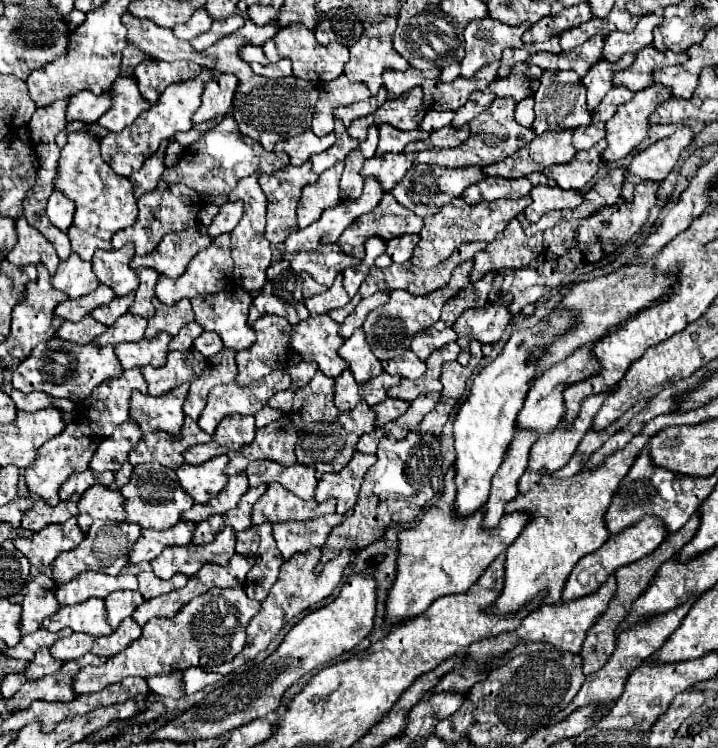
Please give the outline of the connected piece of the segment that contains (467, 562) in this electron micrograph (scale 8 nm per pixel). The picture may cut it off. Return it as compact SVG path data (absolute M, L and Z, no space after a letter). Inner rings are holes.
M451 465L447 471L445 491L437 505L429 507L415 529L399 533L397 579L387 597L387 623L395 625L409 617L421 615L437 597L465 593L481 577L489 563L519 537L531 519L531 513L513 511L503 515L497 527L483 529L485 505L467 517L459 517L455 513L455 493L455 467Z

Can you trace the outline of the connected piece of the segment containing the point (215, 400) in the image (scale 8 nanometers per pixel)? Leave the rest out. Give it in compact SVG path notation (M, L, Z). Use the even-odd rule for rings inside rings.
M275 373L273 377L257 381L253 387L239 387L235 383L215 387L207 397L207 407L203 409L197 425L213 435L221 419L229 415L253 415L259 407L267 405L267 395L271 389L287 389L291 385L287 373Z

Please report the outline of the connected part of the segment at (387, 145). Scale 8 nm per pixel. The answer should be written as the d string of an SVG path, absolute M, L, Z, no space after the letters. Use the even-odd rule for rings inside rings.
M379 125L379 147L377 147L377 157L383 157L385 153L401 153L403 147L411 141L427 139L429 133L423 133L421 129L415 131L399 131L391 125Z

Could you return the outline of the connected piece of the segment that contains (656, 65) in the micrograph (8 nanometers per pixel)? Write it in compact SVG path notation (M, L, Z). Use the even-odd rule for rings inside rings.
M651 45L641 49L635 55L635 61L629 69L619 71L613 75L613 85L615 87L627 87L629 91L641 91L649 85L653 85L651 81L651 73L653 69L663 69L669 65L679 65L683 61L687 61L687 53L673 53L673 51L657 51Z

